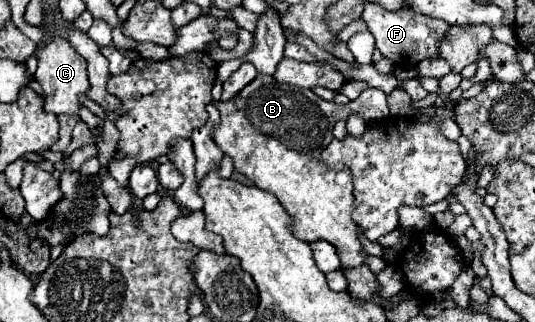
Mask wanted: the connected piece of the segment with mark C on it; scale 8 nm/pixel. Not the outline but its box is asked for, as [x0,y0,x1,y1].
[34,37,88,115]

